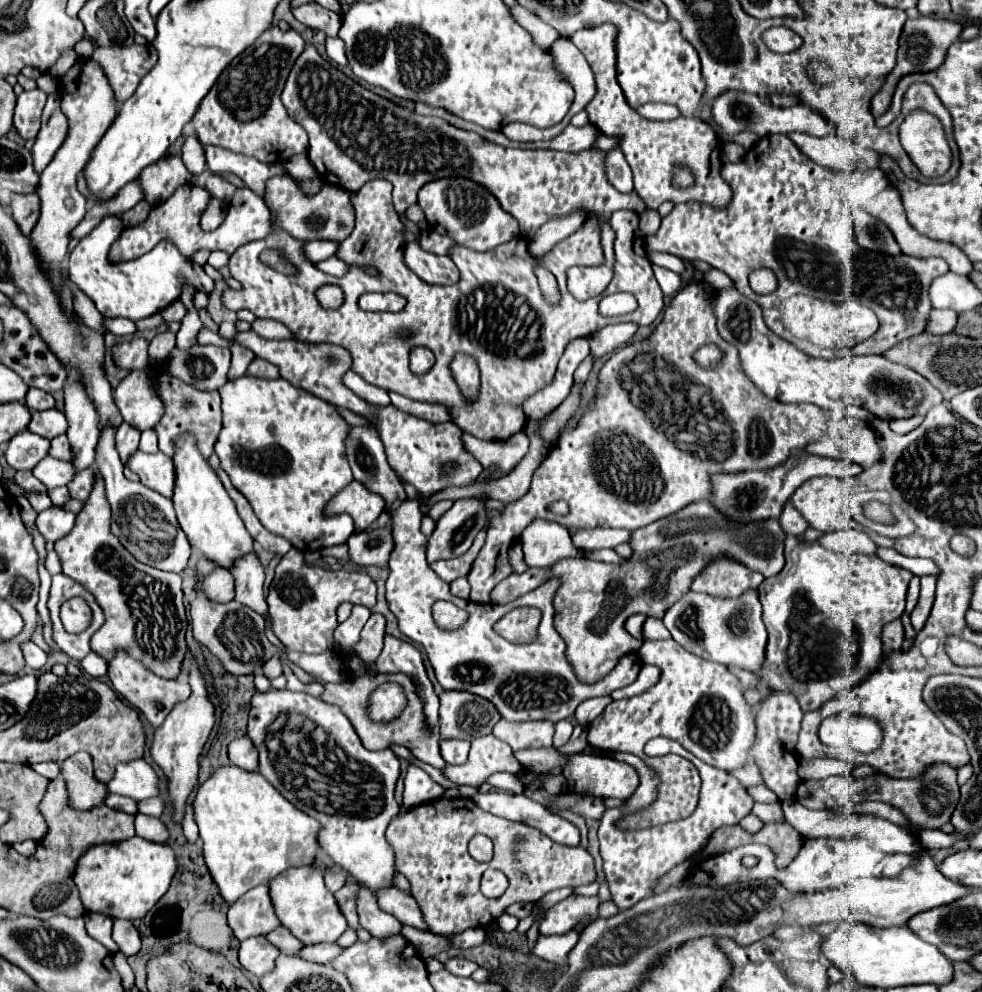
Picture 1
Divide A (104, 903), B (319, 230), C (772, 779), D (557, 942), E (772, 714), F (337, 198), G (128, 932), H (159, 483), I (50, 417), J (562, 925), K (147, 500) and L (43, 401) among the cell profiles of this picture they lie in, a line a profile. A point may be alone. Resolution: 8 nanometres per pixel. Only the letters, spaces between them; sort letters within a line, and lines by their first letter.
A
B F
C E
D
G
H
I
J
K
L

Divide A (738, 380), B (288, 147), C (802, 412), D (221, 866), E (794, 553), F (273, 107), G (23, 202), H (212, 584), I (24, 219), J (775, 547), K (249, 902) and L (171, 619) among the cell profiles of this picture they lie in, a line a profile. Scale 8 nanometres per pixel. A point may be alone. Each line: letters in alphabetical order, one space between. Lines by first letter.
A C
B F
D
E
G I
H
J
K
L

